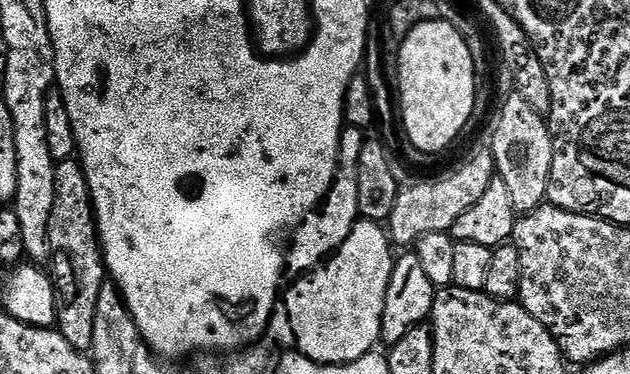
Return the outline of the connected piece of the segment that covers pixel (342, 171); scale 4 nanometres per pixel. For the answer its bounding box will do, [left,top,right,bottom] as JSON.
[285,127,364,274]

